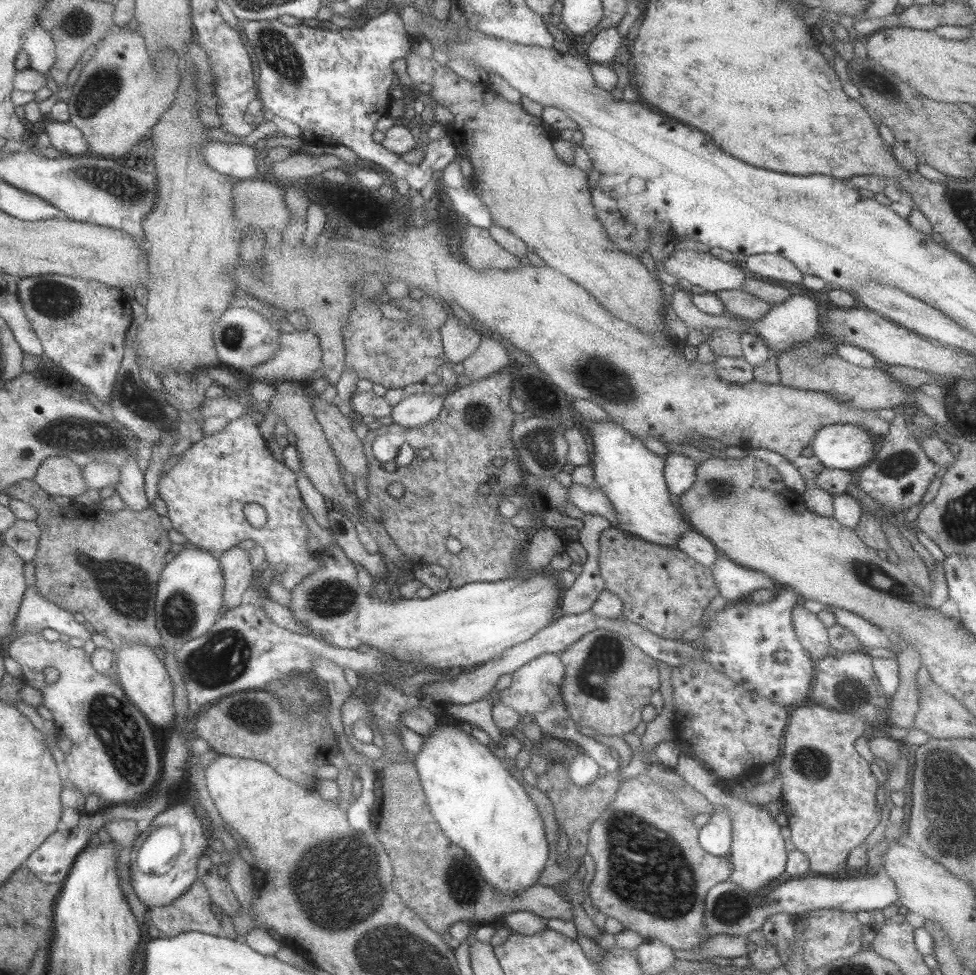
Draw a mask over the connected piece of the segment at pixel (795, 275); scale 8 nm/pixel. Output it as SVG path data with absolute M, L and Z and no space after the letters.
M762 253L750 255L744 264L756 277L802 284L802 272L787 258L779 254Z

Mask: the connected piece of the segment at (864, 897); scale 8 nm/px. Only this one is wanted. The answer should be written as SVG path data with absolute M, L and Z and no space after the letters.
M884 872L876 875L853 877L852 879L826 878L824 874L786 878L785 882L763 886L760 892L748 894L731 880L715 884L708 892L703 906L703 926L712 935L730 934L746 936L761 930L765 922L779 912L796 916L807 910L835 908L857 913L890 906L899 899L895 882Z

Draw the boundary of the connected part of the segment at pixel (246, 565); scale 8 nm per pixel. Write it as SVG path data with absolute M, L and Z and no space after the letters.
M236 545L219 554L225 578L224 602L227 611L234 610L242 604L242 594L251 586L254 569L249 559L249 552Z

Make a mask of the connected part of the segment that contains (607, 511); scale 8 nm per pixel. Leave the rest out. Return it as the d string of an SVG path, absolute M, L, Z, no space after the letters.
M578 484L569 486L569 502L582 512L614 518L614 505L598 486L580 486Z

